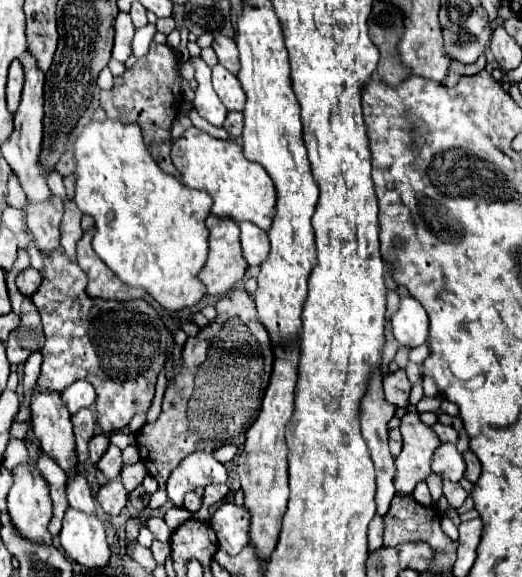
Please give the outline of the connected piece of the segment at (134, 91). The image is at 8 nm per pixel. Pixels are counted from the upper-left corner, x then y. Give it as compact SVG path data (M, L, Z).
M151 44L149 54L139 58L133 68L129 68L121 78L115 78L115 86L111 90L101 92L101 108L107 118L119 120L123 124L139 124L145 146L159 164L161 170L179 178L179 170L171 162L171 126L179 114L181 106L181 86L179 86L179 60L167 44Z

